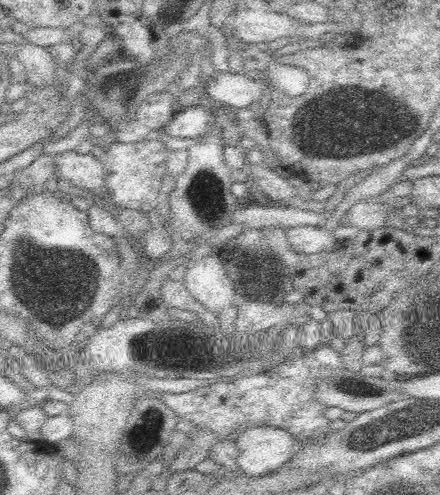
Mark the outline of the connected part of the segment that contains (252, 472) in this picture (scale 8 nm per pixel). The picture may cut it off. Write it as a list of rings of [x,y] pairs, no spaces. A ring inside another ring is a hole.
[[[274,426],[248,428],[244,434],[240,434],[240,438],[236,438],[235,435],[233,439],[235,441],[238,440],[236,444],[238,444],[239,454],[236,458],[236,468],[252,477],[261,477],[265,474],[278,471],[288,463],[288,460],[298,450],[294,448],[297,438],[292,433],[284,432],[282,428],[276,428]]]

